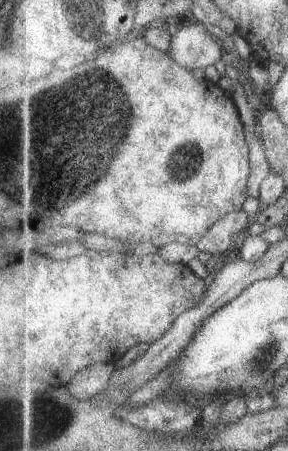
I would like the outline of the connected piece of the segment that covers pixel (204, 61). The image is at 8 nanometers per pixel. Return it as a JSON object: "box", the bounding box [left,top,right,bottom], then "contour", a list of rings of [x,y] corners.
{"box":[167,19,223,73],"contour":[[[188,19],[172,33],[172,43],[167,53],[193,73],[221,60],[222,50],[223,44],[217,40],[217,31],[209,31],[203,23]]]}

